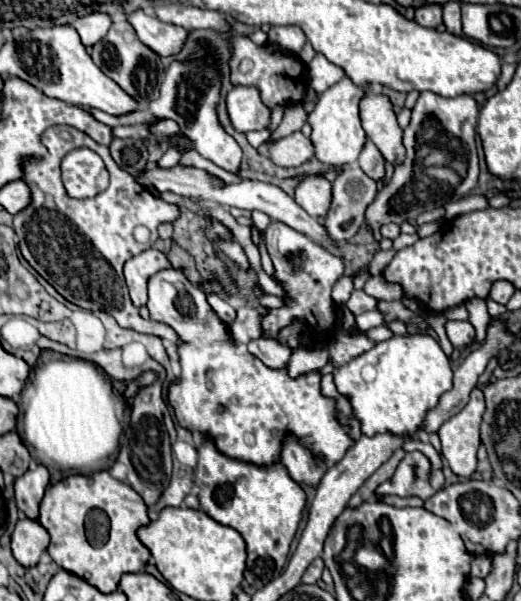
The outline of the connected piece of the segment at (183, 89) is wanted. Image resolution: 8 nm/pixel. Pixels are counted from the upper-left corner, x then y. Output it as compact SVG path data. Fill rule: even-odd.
M173 62L165 74L165 82L161 86L161 96L149 104L147 110L137 110L135 114L127 114L127 118L115 118L109 114L103 114L101 110L95 108L83 108L87 114L91 114L97 122L107 124L107 126L127 126L127 124L147 124L153 122L155 118L171 118L179 124L183 134L195 142L195 150L203 156L209 158L213 164L221 166L227 172L237 174L241 166L241 148L239 144L225 134L225 130L217 122L215 114L215 104L219 100L219 76L209 64L209 68L203 68L203 62Z

